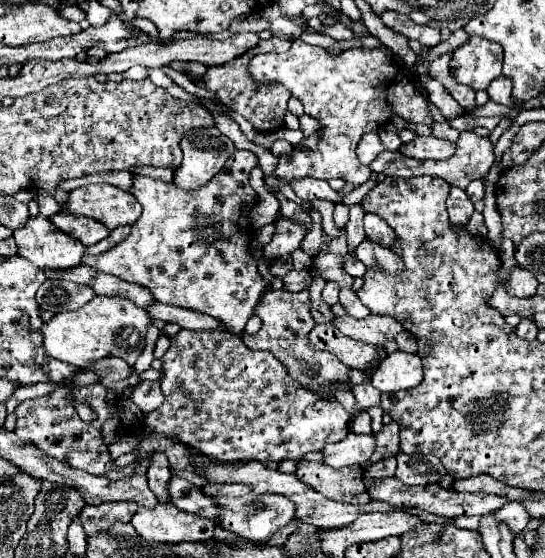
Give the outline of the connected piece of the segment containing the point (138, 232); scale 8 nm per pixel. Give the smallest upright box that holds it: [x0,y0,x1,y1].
[81,151,269,333]

